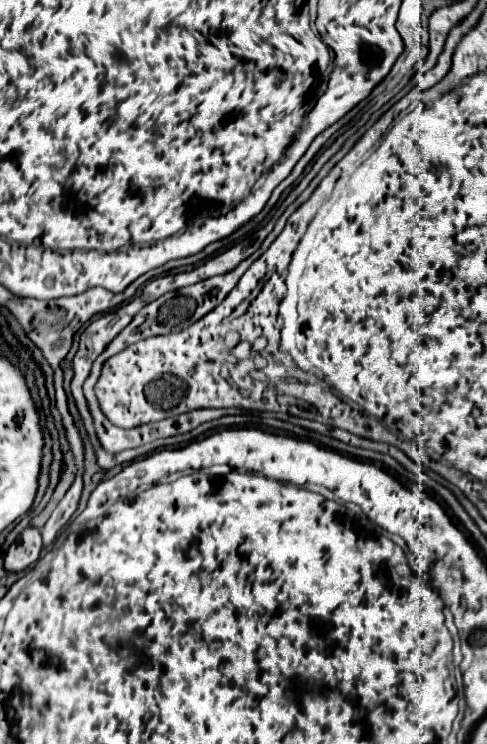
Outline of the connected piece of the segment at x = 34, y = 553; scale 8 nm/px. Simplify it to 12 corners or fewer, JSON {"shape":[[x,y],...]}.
{"shape":[[29,526],[3,560],[7,572],[21,572],[39,558],[41,532]]}

